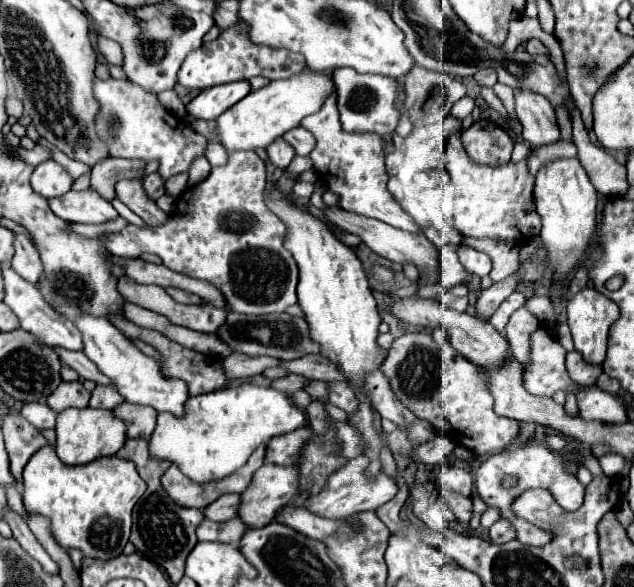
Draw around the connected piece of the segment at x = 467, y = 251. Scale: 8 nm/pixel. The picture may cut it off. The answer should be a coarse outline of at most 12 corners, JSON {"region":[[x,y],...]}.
{"region":[[460,246],[460,264],[482,278],[490,274],[492,262],[484,252]]}

